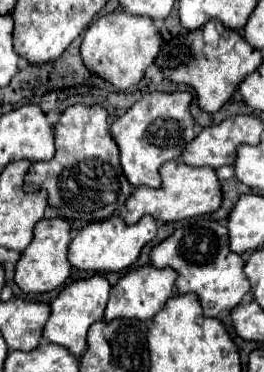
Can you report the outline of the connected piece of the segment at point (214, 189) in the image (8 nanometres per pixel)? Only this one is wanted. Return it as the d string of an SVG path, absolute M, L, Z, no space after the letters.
M169 161L161 165L161 187L159 189L139 187L127 199L125 203L127 215L123 221L127 225L133 225L143 215L151 215L157 221L181 221L181 219L189 219L195 215L213 213L219 209L219 205L221 205L221 187L211 167L191 167L181 161Z

